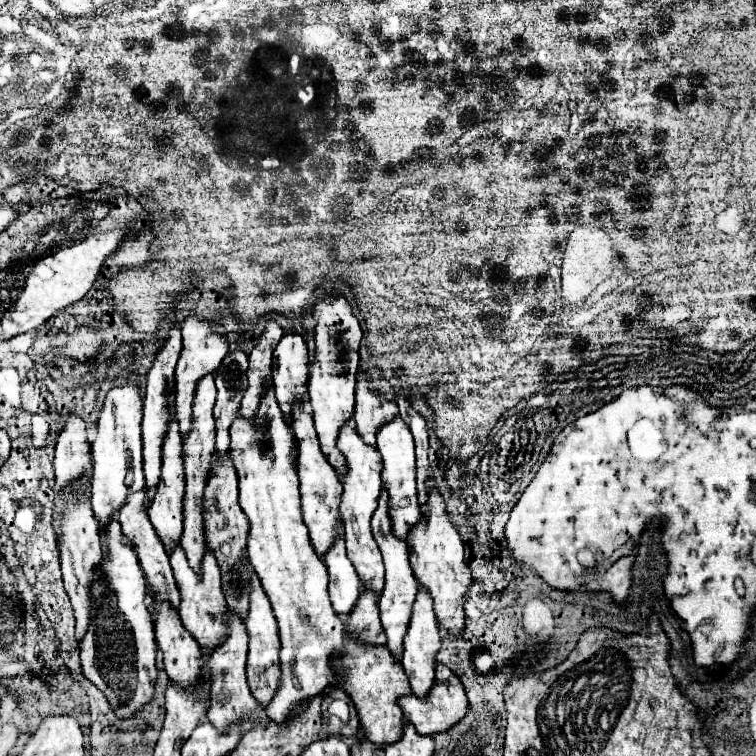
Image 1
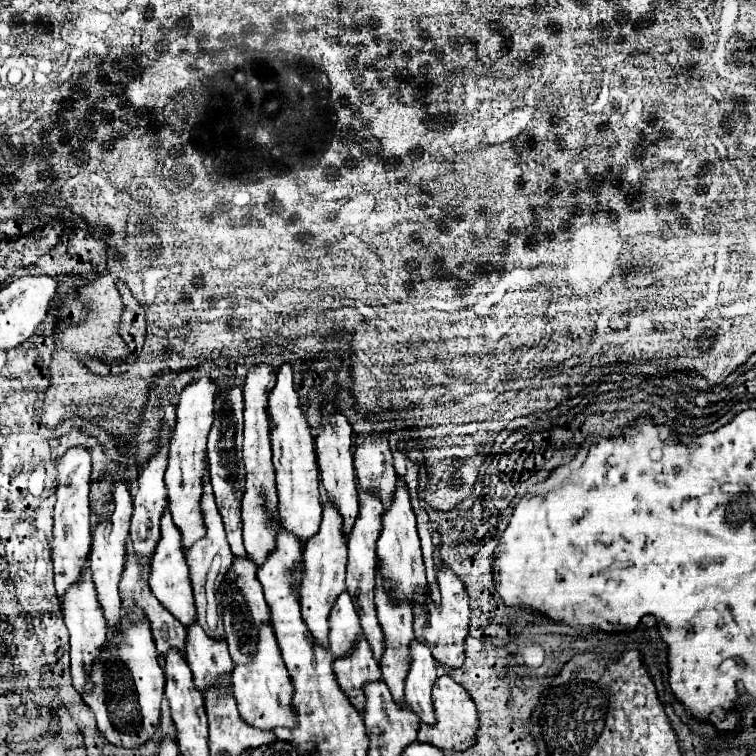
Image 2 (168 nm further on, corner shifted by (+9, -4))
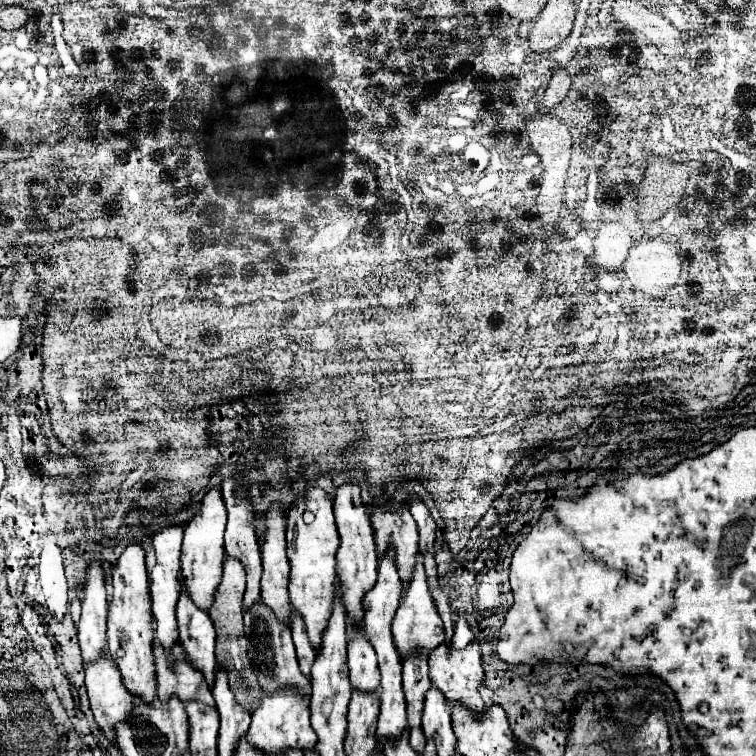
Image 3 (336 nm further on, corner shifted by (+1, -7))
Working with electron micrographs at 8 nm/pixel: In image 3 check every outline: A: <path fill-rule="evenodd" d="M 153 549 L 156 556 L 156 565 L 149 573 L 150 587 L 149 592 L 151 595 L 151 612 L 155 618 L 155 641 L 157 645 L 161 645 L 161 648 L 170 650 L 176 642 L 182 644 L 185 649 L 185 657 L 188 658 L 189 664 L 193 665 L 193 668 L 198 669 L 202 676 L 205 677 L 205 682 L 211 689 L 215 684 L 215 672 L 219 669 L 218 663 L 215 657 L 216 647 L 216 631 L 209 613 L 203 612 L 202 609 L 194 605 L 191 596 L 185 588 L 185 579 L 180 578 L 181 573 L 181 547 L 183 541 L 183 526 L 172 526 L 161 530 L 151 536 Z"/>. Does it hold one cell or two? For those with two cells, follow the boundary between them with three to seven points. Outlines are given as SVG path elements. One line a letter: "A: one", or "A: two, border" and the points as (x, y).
A: two, border (180, 578), (181, 592), (174, 608), (178, 641)

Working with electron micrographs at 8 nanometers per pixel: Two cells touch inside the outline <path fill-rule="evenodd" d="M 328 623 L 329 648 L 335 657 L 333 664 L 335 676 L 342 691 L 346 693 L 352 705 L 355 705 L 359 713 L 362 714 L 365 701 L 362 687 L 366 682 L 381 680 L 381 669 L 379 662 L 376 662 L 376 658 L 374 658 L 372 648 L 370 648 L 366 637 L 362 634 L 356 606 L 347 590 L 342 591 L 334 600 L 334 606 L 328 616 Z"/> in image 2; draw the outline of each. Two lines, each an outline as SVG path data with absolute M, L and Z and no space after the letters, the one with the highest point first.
M342 591L334 600L328 616L329 648L334 657L343 657L351 651L355 640L362 634L356 606L347 593Z
M363 634L355 640L350 652L334 658L333 668L342 691L362 714L365 701L362 687L366 682L381 680L379 662Z

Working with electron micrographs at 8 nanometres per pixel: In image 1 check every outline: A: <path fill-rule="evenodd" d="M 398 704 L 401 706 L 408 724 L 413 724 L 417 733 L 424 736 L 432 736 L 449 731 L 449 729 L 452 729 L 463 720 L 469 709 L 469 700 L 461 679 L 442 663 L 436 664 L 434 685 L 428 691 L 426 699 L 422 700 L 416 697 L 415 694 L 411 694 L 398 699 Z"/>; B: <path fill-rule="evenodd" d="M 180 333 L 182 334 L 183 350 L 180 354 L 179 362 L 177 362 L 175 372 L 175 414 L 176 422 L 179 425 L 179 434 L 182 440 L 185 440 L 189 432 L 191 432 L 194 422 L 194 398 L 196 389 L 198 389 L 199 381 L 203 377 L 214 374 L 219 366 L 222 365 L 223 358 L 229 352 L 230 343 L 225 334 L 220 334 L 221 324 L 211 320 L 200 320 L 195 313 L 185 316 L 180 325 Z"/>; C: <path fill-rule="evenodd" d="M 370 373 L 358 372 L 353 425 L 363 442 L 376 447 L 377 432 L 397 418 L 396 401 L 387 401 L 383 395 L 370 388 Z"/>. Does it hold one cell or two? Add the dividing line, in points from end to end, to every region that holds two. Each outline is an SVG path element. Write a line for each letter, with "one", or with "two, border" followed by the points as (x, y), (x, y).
A: one
B: one
C: one

